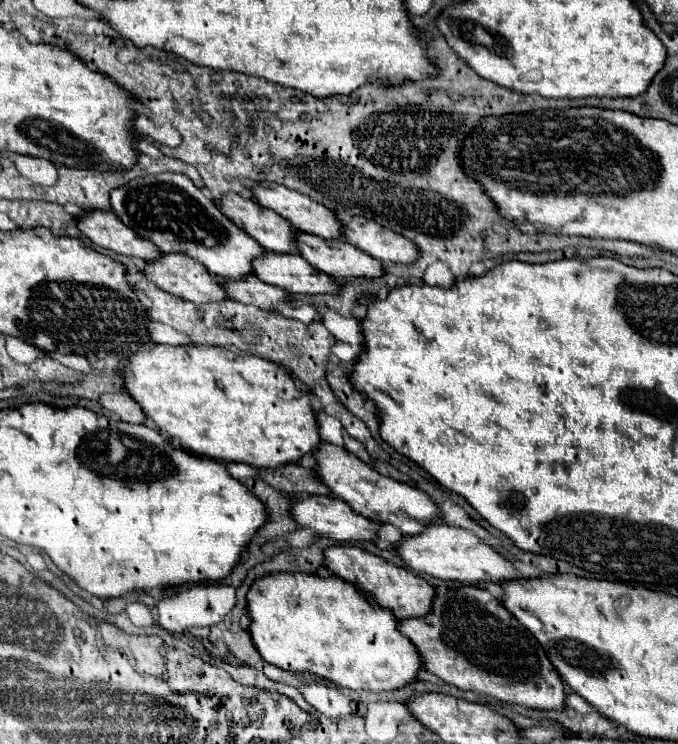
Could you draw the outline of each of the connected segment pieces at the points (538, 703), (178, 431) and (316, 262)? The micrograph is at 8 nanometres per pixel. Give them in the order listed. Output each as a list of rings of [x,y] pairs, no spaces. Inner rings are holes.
[[[459,586],[459,588],[439,588],[433,612],[425,618],[411,618],[403,620],[399,630],[411,638],[411,642],[419,648],[425,670],[437,674],[447,684],[457,686],[459,690],[471,690],[477,694],[493,696],[501,702],[519,704],[525,708],[539,708],[539,710],[565,710],[565,684],[559,680],[555,666],[549,662],[543,646],[523,628],[515,616],[503,606],[499,598],[489,594],[487,590],[475,586]]]
[[[157,344],[155,348],[139,348],[125,370],[133,372],[133,376],[123,376],[127,392],[141,404],[147,418],[157,422],[161,432],[167,432],[181,444],[181,448],[187,448],[193,454],[223,460],[227,464],[245,462],[259,468],[279,468],[283,464],[297,462],[303,454],[313,452],[321,442],[311,394],[297,388],[295,378],[277,364],[271,364],[271,360],[251,354],[241,356],[219,346],[183,348]]]
[[[301,232],[297,236],[297,244],[299,254],[303,254],[311,266],[333,276],[335,280],[379,278],[385,274],[383,264],[377,258],[365,254],[345,240],[325,240],[315,234]]]

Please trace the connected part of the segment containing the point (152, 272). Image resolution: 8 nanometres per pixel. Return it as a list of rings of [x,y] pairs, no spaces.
[[[165,254],[161,260],[153,260],[147,262],[147,266],[143,268],[145,276],[155,282],[161,290],[179,296],[183,300],[189,300],[193,304],[207,304],[207,302],[223,302],[227,300],[223,282],[217,276],[211,276],[207,272],[207,268],[203,268],[201,264],[195,264],[195,260],[191,260],[189,256],[183,254]]]

